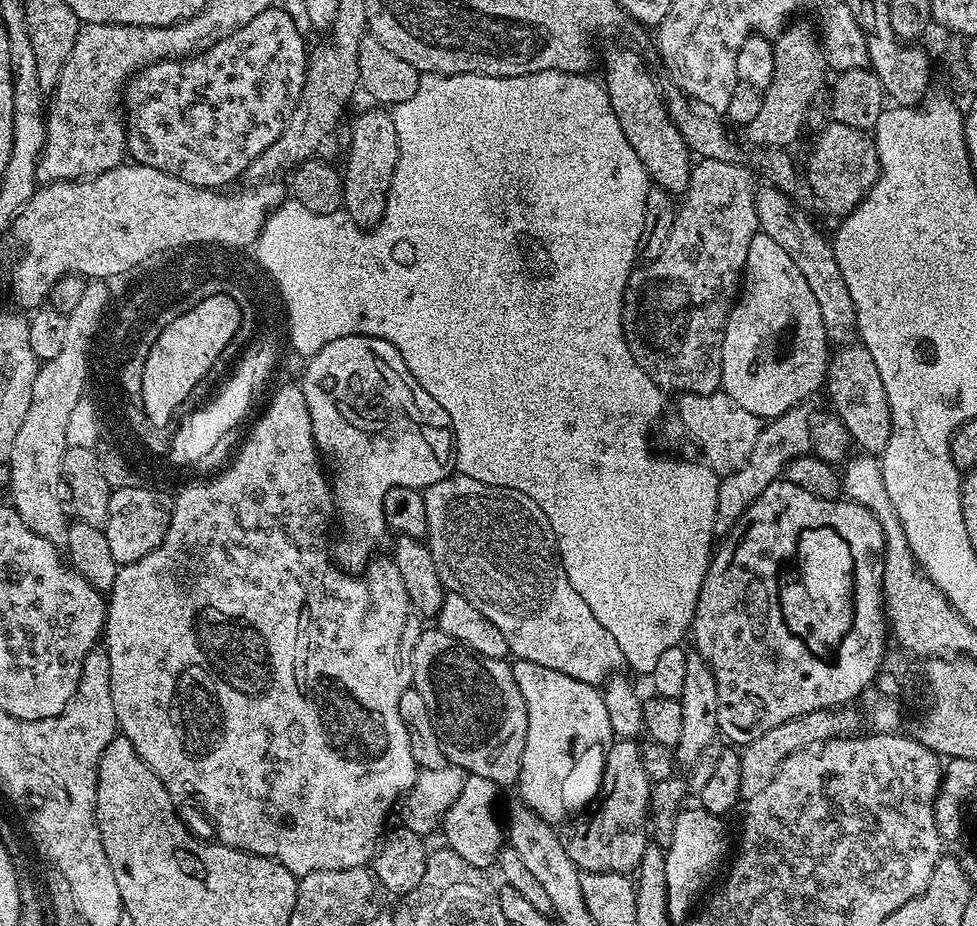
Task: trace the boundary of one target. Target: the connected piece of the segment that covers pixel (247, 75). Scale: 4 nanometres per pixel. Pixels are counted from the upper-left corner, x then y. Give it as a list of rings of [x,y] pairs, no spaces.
[[[273,6],[262,10],[250,22],[246,22],[242,27],[236,28],[228,35],[219,37],[207,45],[203,50],[195,54],[181,58],[179,60],[157,60],[155,64],[147,64],[139,72],[133,74],[132,79],[124,86],[122,93],[122,108],[126,113],[126,127],[128,130],[128,150],[127,155],[133,161],[142,166],[150,166],[154,170],[162,170],[182,182],[190,182],[199,188],[223,189],[224,184],[231,180],[240,180],[245,170],[266,150],[266,146],[274,146],[274,142],[286,130],[286,122],[290,122],[290,114],[294,114],[294,106],[304,89],[304,79],[308,69],[308,58],[310,52],[306,47],[304,49],[304,36],[300,33],[300,28],[296,25],[296,20],[284,8]]]

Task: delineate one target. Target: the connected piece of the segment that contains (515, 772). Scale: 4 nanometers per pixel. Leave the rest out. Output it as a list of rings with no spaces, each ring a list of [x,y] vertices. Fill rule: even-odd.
[[[439,626],[425,627],[420,633],[412,655],[412,683],[426,701],[426,710],[434,722],[434,730],[442,742],[448,763],[455,764],[470,776],[490,778],[498,786],[515,785],[520,779],[522,750],[526,750],[528,711],[514,682],[511,663],[507,659],[486,658],[471,652],[466,645],[450,638]]]

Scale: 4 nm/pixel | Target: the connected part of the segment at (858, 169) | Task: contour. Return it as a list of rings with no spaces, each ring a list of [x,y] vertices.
[[[836,121],[828,124],[812,146],[804,177],[811,188],[813,199],[840,218],[852,212],[872,188],[880,175],[880,163],[875,141],[868,132]]]

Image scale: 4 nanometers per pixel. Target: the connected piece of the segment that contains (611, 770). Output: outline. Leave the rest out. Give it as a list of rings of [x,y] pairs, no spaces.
[[[617,739],[609,747],[596,799],[588,803],[588,807],[567,825],[568,829],[563,829],[562,839],[566,854],[570,854],[576,867],[584,872],[623,872],[628,874],[631,873],[631,868],[633,871],[640,867],[642,854],[650,843],[649,800],[652,790],[646,770],[642,770],[640,749],[641,745],[635,739]]]

